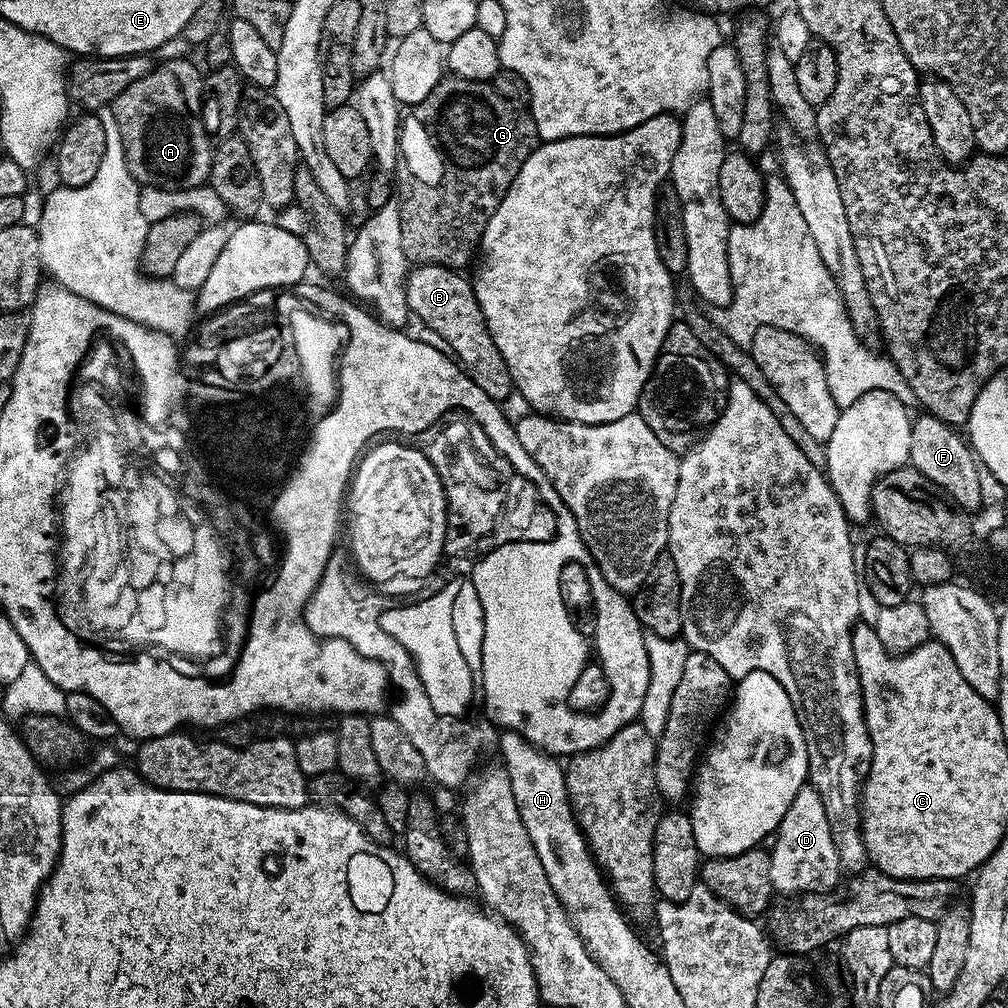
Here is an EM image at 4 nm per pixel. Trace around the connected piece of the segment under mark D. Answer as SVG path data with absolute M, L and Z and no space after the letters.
M805 786L798 790L775 833L777 842L770 851L770 882L779 895L780 892L784 895L781 897L827 892L841 883L842 869L830 830L830 818L826 818L826 806L816 788Z

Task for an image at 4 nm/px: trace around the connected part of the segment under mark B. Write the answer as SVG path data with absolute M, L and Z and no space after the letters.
M421 264L413 267L404 281L408 311L421 320L425 328L436 331L450 349L464 373L486 394L497 402L504 402L508 395L513 395L512 375L498 350L494 338L484 321L478 298L472 289L472 280L464 277L457 269L443 268L437 264Z

